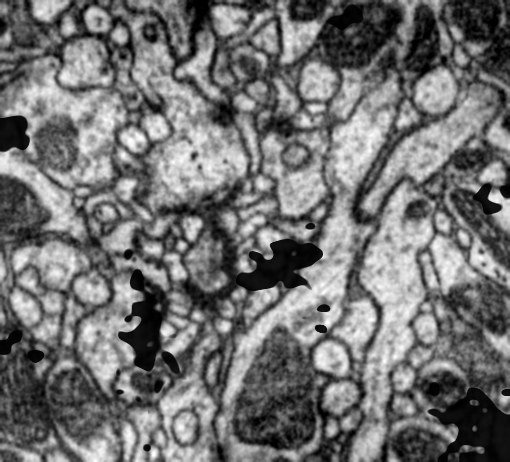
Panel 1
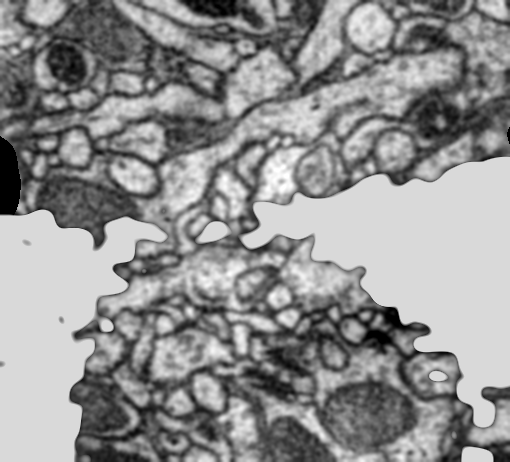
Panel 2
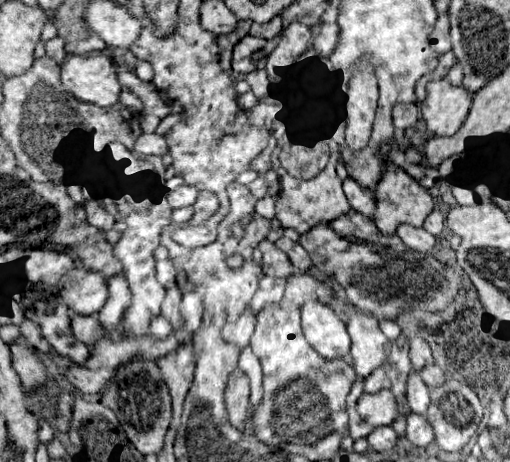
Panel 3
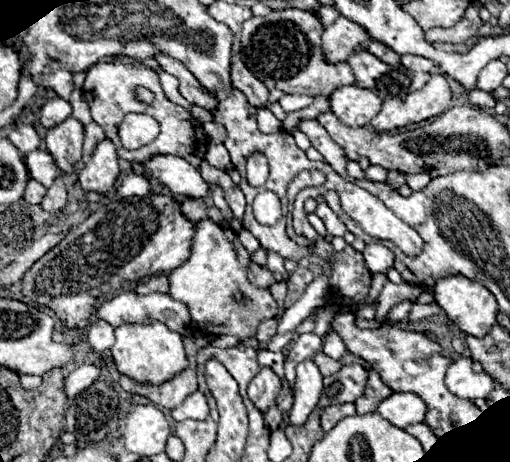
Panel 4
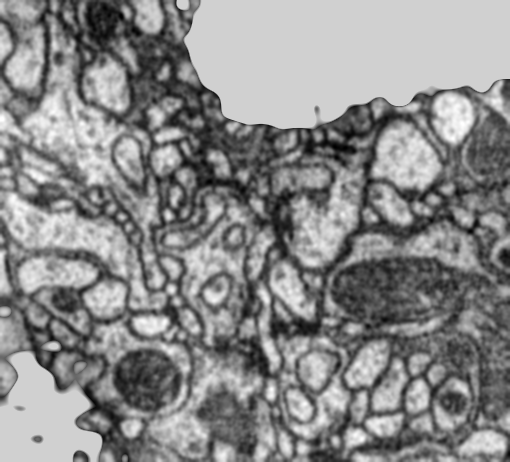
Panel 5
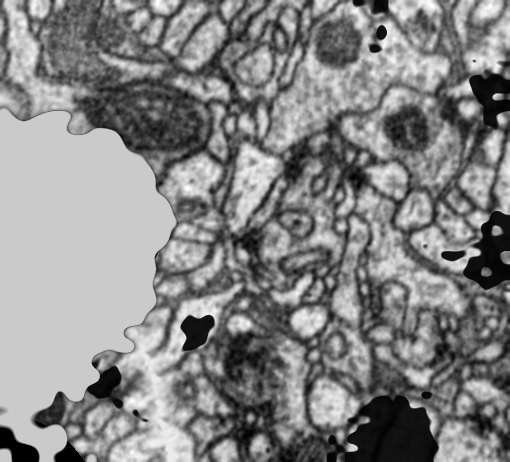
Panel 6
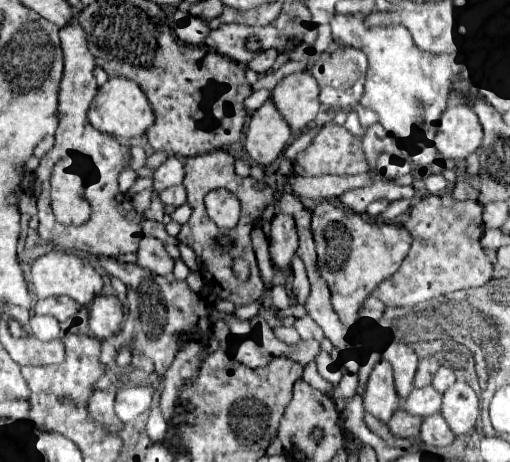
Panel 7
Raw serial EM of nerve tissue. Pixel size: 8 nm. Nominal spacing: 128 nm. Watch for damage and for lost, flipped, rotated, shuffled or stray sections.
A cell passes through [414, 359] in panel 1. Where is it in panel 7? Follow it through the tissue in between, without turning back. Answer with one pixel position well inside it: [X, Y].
[445, 376]

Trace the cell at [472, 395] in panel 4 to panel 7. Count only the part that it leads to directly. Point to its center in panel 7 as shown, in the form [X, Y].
[191, 31]

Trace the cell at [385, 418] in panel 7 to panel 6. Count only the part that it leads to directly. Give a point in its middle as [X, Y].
[208, 38]

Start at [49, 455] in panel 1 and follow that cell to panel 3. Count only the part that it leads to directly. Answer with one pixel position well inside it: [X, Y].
[45, 431]

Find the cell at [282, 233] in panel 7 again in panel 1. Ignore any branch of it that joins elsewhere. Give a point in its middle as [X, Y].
[330, 358]

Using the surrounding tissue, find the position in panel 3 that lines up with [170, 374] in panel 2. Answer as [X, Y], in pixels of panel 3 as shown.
[106, 329]

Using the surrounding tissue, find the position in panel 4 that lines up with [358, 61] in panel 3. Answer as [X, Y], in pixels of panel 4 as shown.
[238, 426]

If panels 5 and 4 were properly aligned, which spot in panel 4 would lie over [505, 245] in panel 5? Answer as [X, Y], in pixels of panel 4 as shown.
[27, 340]

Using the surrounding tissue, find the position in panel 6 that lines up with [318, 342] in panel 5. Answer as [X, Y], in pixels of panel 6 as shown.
[244, 94]

